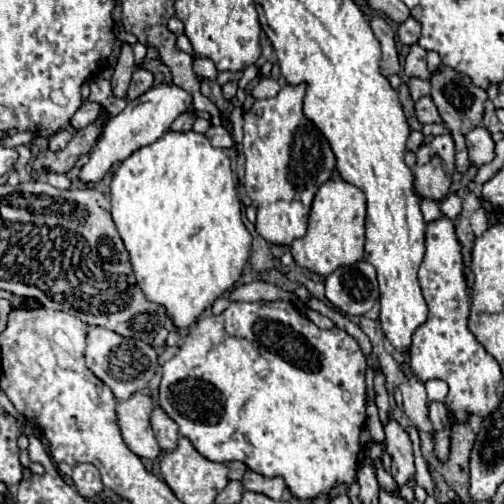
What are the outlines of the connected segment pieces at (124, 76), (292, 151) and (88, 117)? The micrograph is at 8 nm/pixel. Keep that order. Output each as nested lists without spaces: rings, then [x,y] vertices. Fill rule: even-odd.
[[[124,44],[122,54],[118,58],[118,64],[116,64],[116,72],[112,76],[112,92],[114,92],[116,98],[126,96],[132,72],[134,72],[134,54],[132,54],[130,44]]]
[[[284,84],[282,90],[268,100],[256,100],[254,106],[244,114],[244,156],[246,156],[246,174],[244,174],[244,190],[254,198],[258,204],[258,220],[256,232],[270,244],[276,246],[290,246],[294,240],[302,238],[308,228],[308,214],[312,208],[312,200],[318,188],[332,176],[336,158],[330,150],[328,140],[322,132],[302,114],[302,98],[304,98],[304,84],[288,86]]]
[[[84,102],[84,104],[76,110],[76,114],[72,116],[70,124],[72,124],[74,130],[84,128],[84,126],[92,124],[92,122],[98,118],[98,114],[100,114],[100,104],[98,104],[98,102]]]

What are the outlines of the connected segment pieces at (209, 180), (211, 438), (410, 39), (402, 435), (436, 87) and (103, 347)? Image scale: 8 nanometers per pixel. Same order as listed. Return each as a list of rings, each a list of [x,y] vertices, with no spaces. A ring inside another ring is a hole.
[[[166,132],[154,144],[136,150],[118,166],[110,184],[112,218],[130,254],[130,264],[140,290],[150,302],[166,308],[178,330],[186,330],[214,300],[228,292],[250,262],[252,236],[242,222],[236,176],[226,150],[214,148],[204,134]]]
[[[232,302],[220,316],[208,314],[202,316],[188,332],[184,346],[178,350],[178,354],[174,358],[170,358],[164,366],[162,366],[162,382],[160,382],[160,406],[164,408],[164,412],[180,426],[180,434],[190,438],[190,442],[194,444],[194,448],[206,456],[212,462],[244,462],[250,470],[266,476],[266,478],[284,478],[286,488],[290,490],[292,496],[296,496],[298,500],[314,500],[318,496],[340,496],[346,494],[346,490],[350,488],[352,480],[356,478],[356,470],[360,466],[360,432],[366,426],[366,358],[360,350],[360,344],[344,330],[340,328],[332,328],[332,330],[322,330],[316,324],[312,324],[306,316],[302,316],[294,304],[290,302]],[[238,340],[248,340],[248,342],[238,342]],[[250,344],[256,348],[258,356],[260,356],[260,364],[258,358],[254,358],[254,350],[250,350]]]
[[[408,18],[398,28],[398,40],[402,44],[406,44],[406,46],[412,46],[412,44],[416,44],[420,40],[420,30],[422,30],[422,24],[418,20],[414,20],[414,18]]]
[[[390,420],[384,426],[384,430],[386,430],[386,448],[388,454],[392,456],[392,478],[402,488],[416,476],[412,442],[406,430],[396,420]]]
[[[438,66],[430,78],[430,86],[432,86],[430,96],[456,144],[456,172],[466,172],[470,162],[468,162],[468,150],[466,150],[464,138],[466,138],[466,132],[470,132],[472,128],[476,128],[482,122],[484,102],[486,102],[488,94],[484,88],[476,86],[468,76],[462,76],[460,72],[456,72],[450,66]]]
[[[92,326],[88,330],[84,356],[86,356],[86,368],[98,380],[102,380],[118,400],[126,400],[130,394],[144,390],[148,386],[150,378],[154,376],[156,366],[158,366],[156,350],[150,344],[146,344],[142,340],[122,338],[120,334],[106,330],[106,328],[100,328],[100,326]]]

